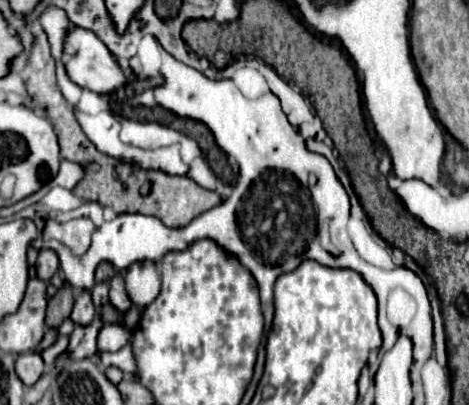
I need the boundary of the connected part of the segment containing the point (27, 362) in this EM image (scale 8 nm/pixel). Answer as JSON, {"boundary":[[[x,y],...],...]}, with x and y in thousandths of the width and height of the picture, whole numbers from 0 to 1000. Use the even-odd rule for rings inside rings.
{"boundary":[[[77,869],[43,874],[34,889],[34,923],[55,953],[72,953],[85,938],[85,928],[94,923],[90,879]]]}

